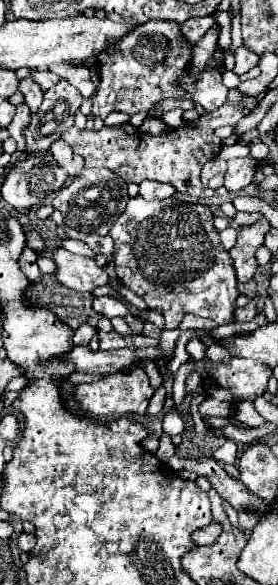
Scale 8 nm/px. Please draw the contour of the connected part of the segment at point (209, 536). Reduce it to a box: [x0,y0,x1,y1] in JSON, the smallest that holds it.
[193,522,221,546]

